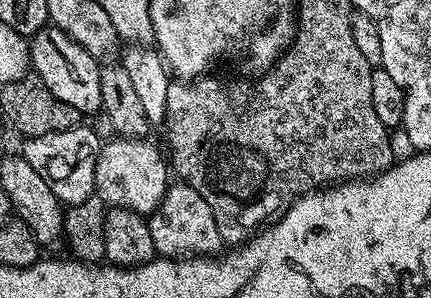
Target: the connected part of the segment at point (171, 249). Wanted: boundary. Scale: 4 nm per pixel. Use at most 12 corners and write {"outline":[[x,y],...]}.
{"outline":[[185,182],[148,217],[162,258],[218,254],[212,206]]}

